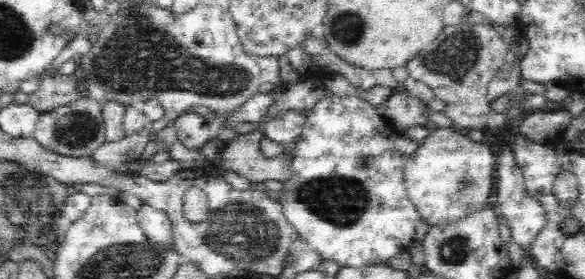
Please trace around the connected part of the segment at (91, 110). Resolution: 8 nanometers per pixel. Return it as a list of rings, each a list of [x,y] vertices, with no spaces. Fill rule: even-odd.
[[[80,98],[72,105],[57,107],[39,117],[33,138],[48,151],[63,156],[92,156],[107,142],[104,123],[99,112],[99,102],[94,98]]]

